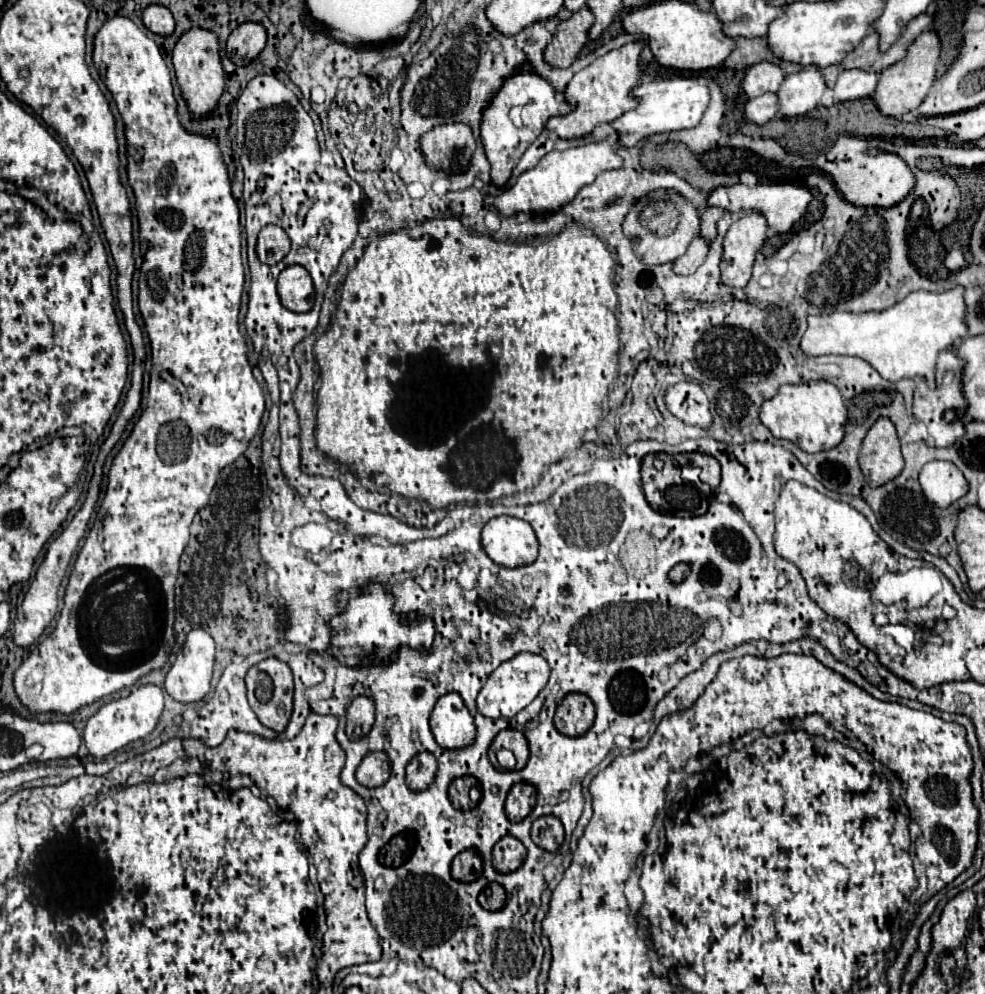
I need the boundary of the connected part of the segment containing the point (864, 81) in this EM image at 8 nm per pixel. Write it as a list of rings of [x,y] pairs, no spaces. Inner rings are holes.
[[[842,68],[834,86],[834,102],[848,102],[872,96],[878,84],[878,74],[860,68]]]

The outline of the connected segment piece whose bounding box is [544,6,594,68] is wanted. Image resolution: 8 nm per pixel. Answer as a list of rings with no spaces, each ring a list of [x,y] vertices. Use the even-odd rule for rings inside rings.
[[[588,6],[574,12],[568,20],[560,22],[552,42],[544,52],[546,62],[550,62],[556,68],[568,68],[576,60],[582,46],[586,44],[588,30],[592,24],[594,24],[594,16]]]

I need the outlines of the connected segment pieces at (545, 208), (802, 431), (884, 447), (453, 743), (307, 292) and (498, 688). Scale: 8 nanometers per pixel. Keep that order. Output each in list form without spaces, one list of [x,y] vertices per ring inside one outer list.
[[[608,140],[584,144],[584,146],[578,146],[578,148],[568,148],[568,150],[562,150],[562,152],[552,150],[538,162],[536,168],[526,170],[524,174],[520,174],[520,178],[516,180],[514,186],[510,186],[502,194],[494,196],[492,206],[502,216],[514,216],[518,212],[534,212],[534,214],[556,212],[564,204],[572,202],[582,186],[592,184],[594,178],[600,172],[620,168],[622,162],[624,162],[622,156],[616,154],[612,142],[608,142]]]
[[[810,380],[804,384],[780,386],[778,394],[760,408],[760,422],[776,436],[794,442],[804,452],[822,452],[838,446],[844,438],[848,410],[840,390],[826,380]]]
[[[878,418],[868,430],[858,456],[860,470],[872,488],[894,480],[904,470],[896,428],[888,418]]]
[[[456,692],[438,698],[430,714],[430,728],[442,748],[462,748],[474,740],[474,724],[468,708]]]
[[[286,266],[278,276],[278,294],[292,312],[308,312],[314,306],[314,284],[306,268]]]
[[[520,652],[514,658],[510,658],[508,662],[500,664],[500,668],[490,674],[488,682],[484,684],[484,690],[478,696],[476,708],[482,716],[488,716],[488,718],[500,718],[500,716],[512,718],[540,694],[540,690],[548,682],[548,676],[550,676],[550,666],[540,654]]]

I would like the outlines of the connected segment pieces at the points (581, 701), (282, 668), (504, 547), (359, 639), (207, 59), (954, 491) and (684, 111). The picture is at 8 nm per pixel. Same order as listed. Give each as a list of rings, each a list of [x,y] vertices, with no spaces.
[[[572,692],[556,708],[554,724],[566,736],[580,736],[594,724],[594,704],[588,696]]]
[[[272,656],[262,660],[260,664],[254,664],[246,674],[246,688],[248,688],[248,702],[256,712],[258,720],[276,732],[282,732],[292,714],[292,692],[294,692],[292,672],[288,664]]]
[[[496,516],[482,530],[486,554],[504,568],[532,564],[538,556],[538,538],[532,526],[520,518]]]
[[[370,584],[366,592],[358,598],[352,598],[346,610],[332,618],[332,648],[330,652],[338,658],[338,662],[346,666],[360,666],[368,654],[374,656],[374,662],[386,662],[388,656],[398,646],[424,648],[430,650],[434,642],[434,622],[430,618],[416,620],[412,624],[402,624],[400,618],[392,612],[394,598],[384,592],[380,584]]]
[[[190,28],[176,42],[176,46],[172,50],[172,62],[174,62],[178,84],[182,88],[182,94],[186,98],[192,114],[204,116],[204,114],[214,112],[218,98],[224,90],[224,70],[222,70],[222,64],[220,64],[218,36],[212,30]]]
[[[932,461],[924,464],[924,468],[920,470],[920,486],[924,490],[924,496],[936,504],[938,508],[948,508],[952,502],[956,502],[958,498],[962,498],[968,492],[968,482],[964,478],[962,472],[956,472],[956,465],[948,461]]]
[[[660,78],[650,82],[640,82],[634,90],[634,94],[640,98],[640,104],[624,112],[620,118],[612,122],[612,128],[620,134],[622,146],[636,146],[642,138],[648,138],[652,134],[660,132],[674,132],[674,130],[688,130],[700,124],[702,114],[708,108],[710,102],[710,90],[708,86],[698,78]]]

